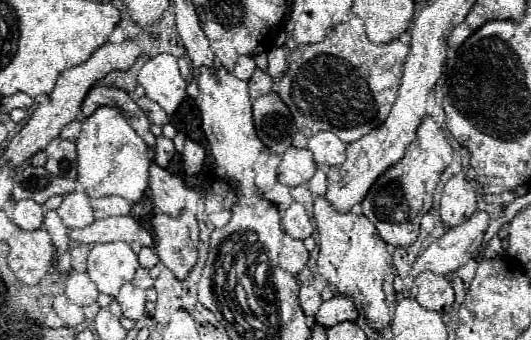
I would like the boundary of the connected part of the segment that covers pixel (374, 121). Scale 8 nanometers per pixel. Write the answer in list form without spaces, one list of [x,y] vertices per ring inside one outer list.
[[[358,16],[334,24],[324,40],[300,44],[290,52],[288,70],[282,74],[280,98],[294,114],[304,136],[328,130],[346,144],[380,128],[388,118],[402,80],[402,66],[410,52],[410,42],[396,38],[384,44],[368,40],[364,22]]]

